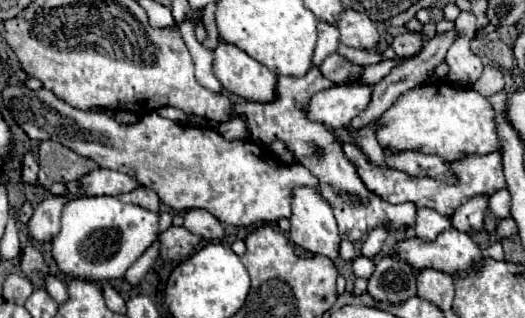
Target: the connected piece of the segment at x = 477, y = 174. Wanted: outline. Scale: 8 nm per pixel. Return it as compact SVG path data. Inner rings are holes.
M344 144L346 156L354 162L358 168L358 174L366 188L374 194L378 194L382 200L390 204L402 204L402 202L414 202L416 208L432 208L438 214L450 218L456 208L472 200L474 196L492 196L496 190L506 188L504 180L504 170L502 170L502 160L500 152L484 154L484 156L466 156L460 162L452 162L452 172L456 172L456 184L444 184L442 180L432 180L430 176L408 176L406 172L392 170L392 168L382 168L374 164L358 146L354 144Z

